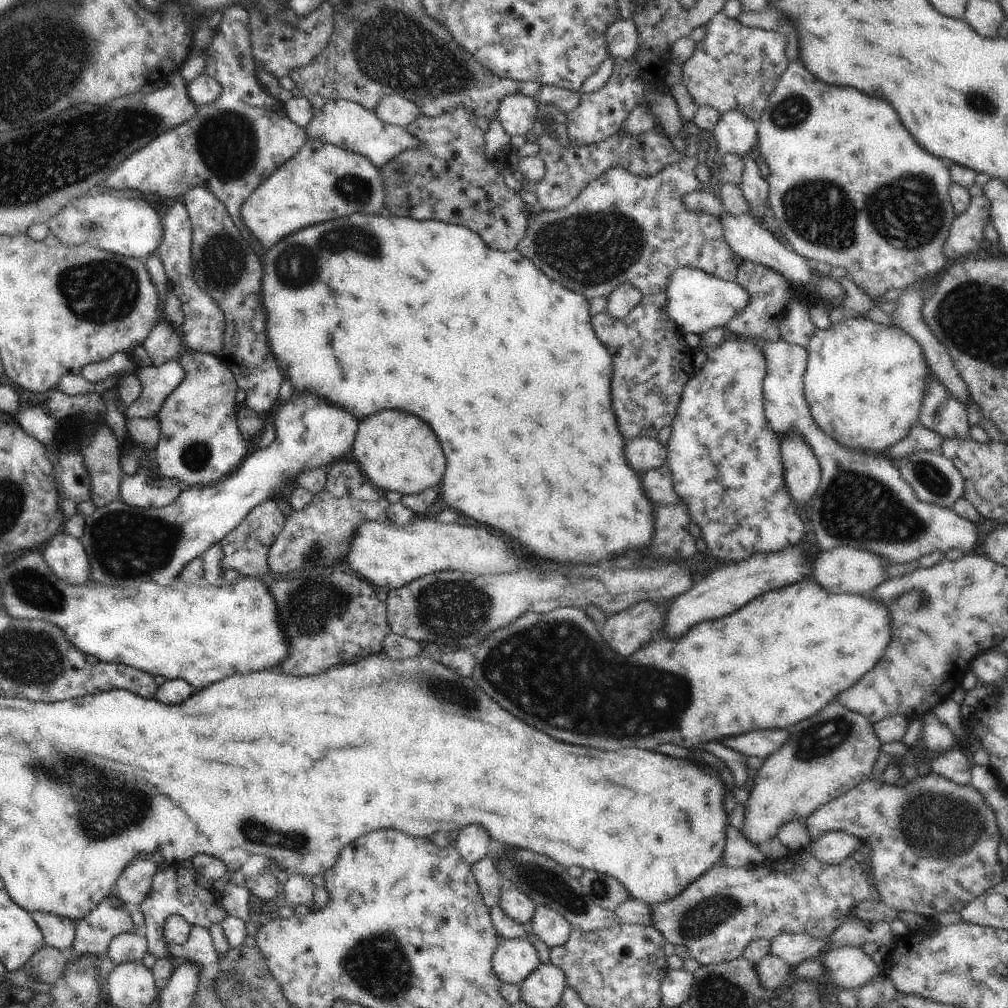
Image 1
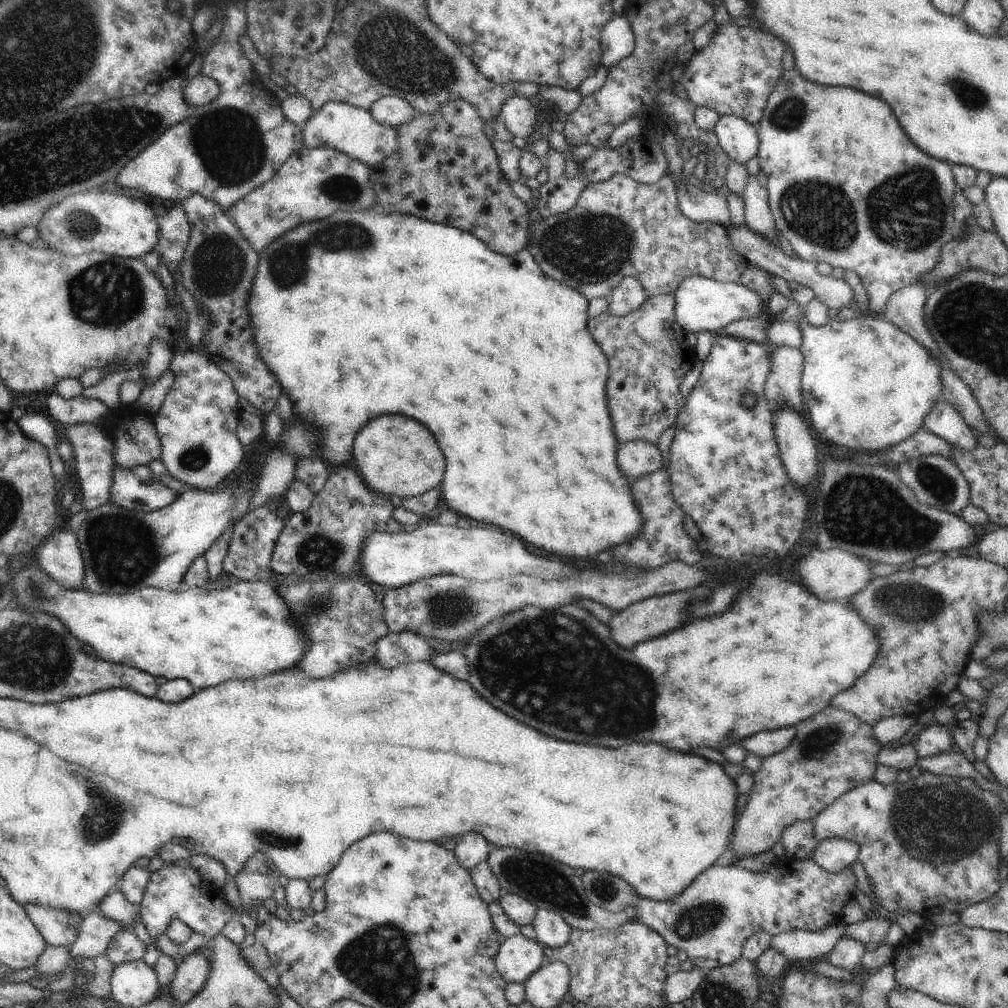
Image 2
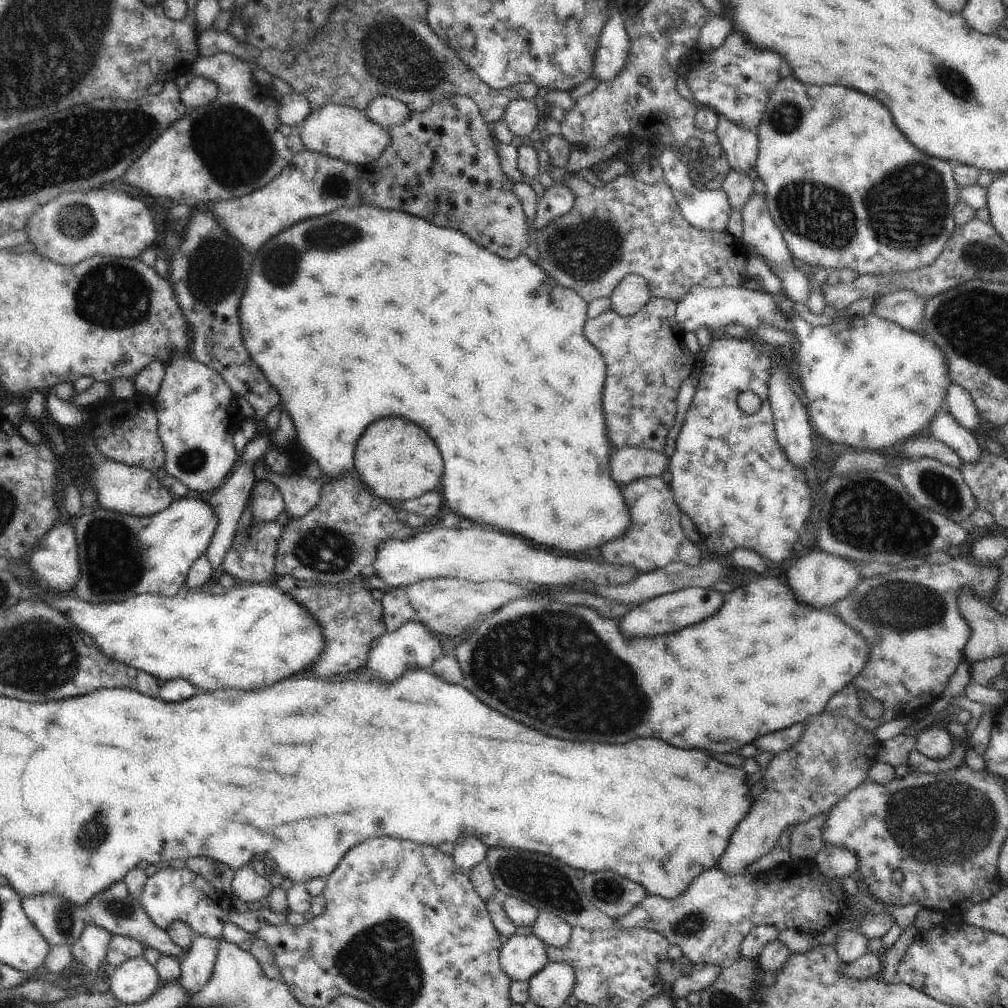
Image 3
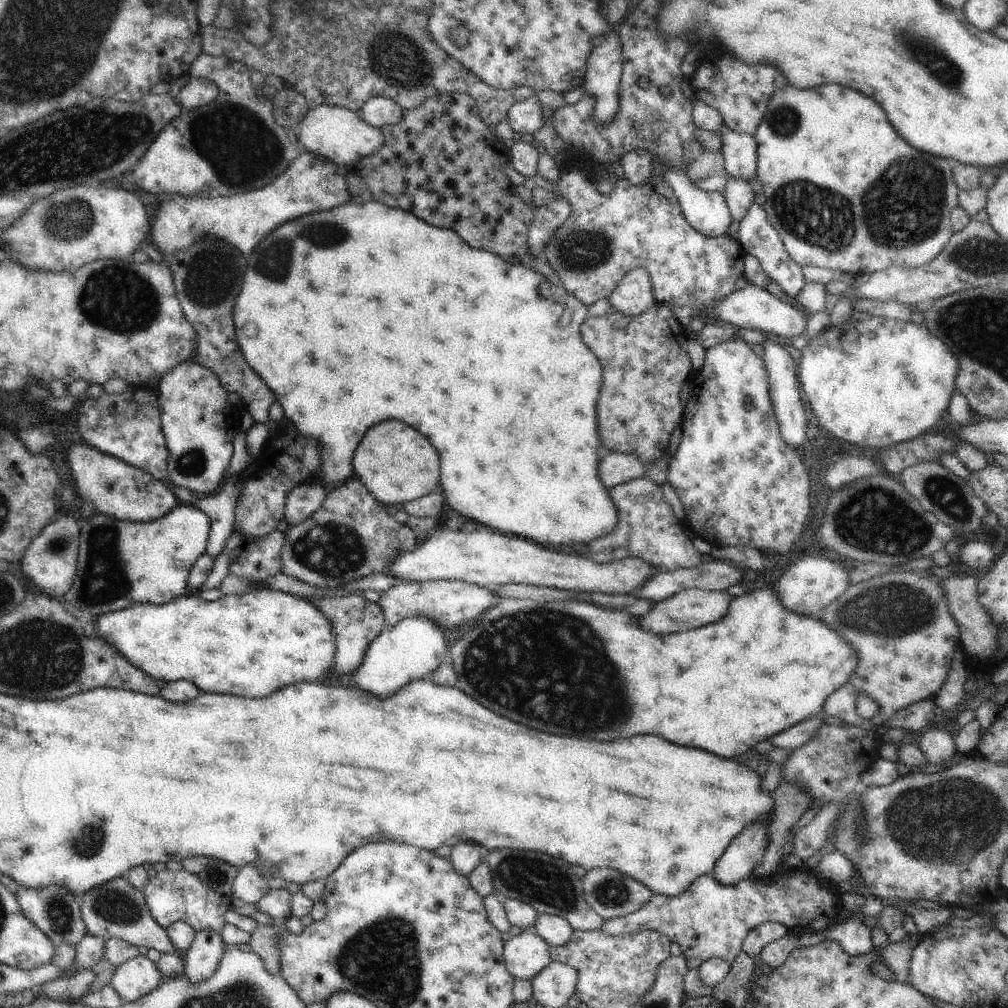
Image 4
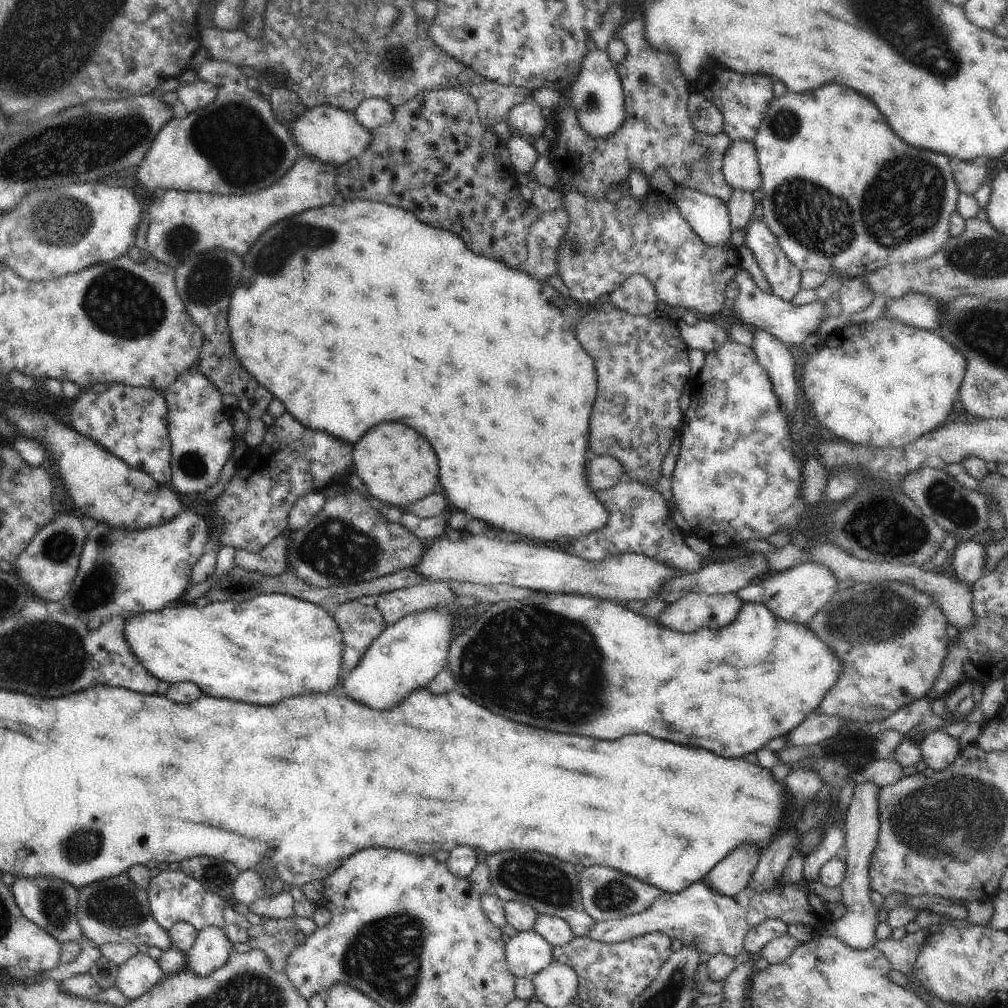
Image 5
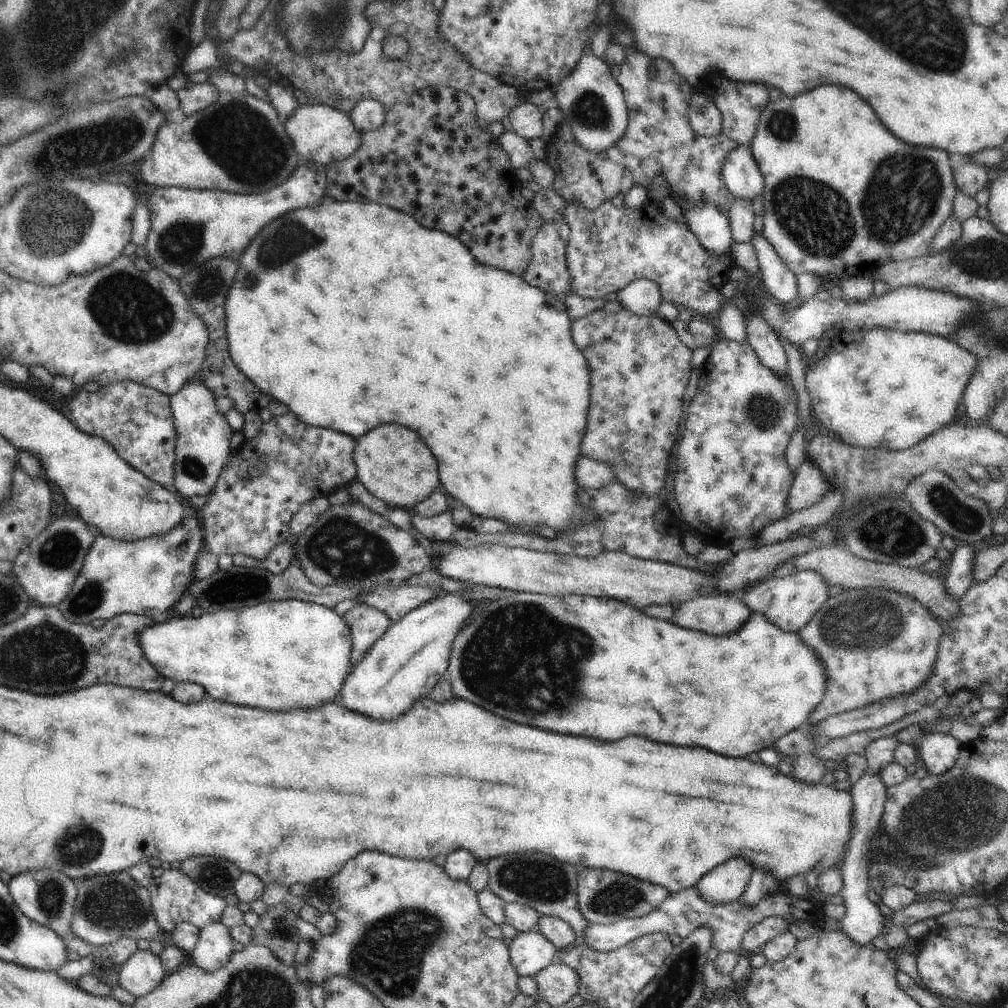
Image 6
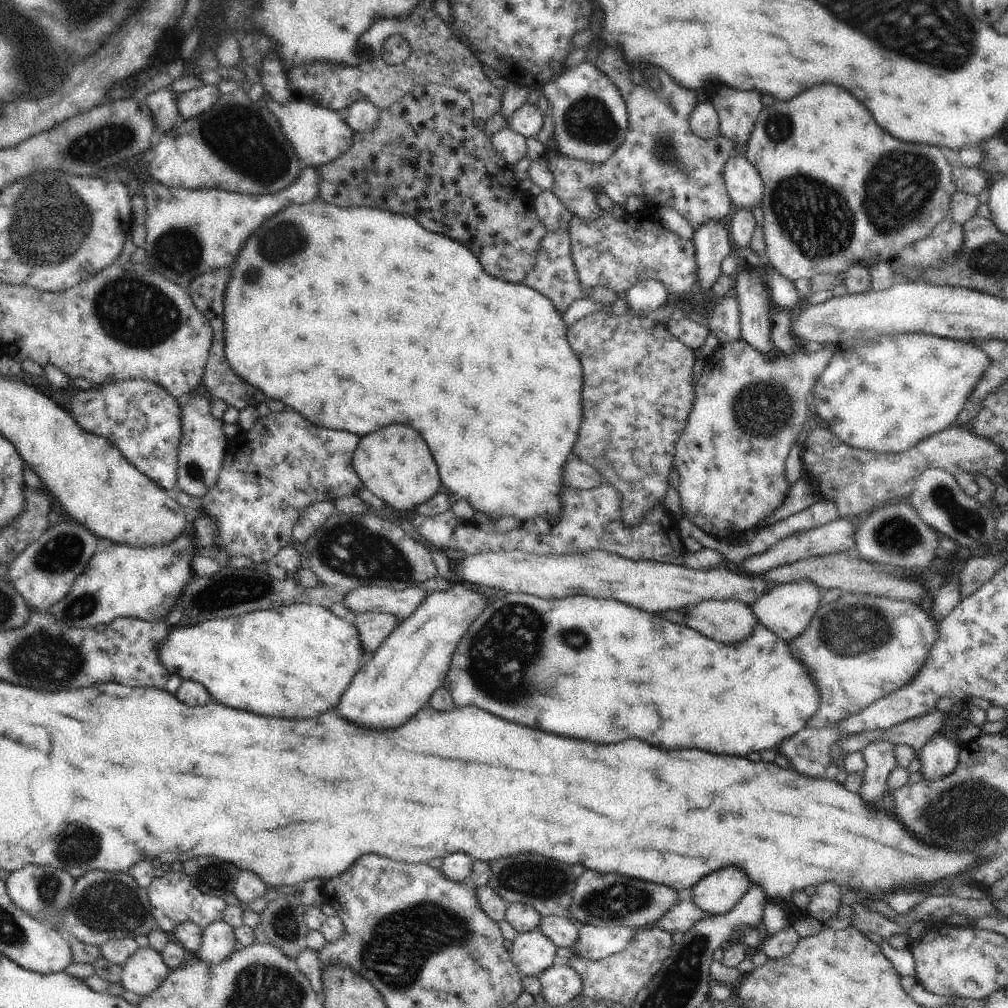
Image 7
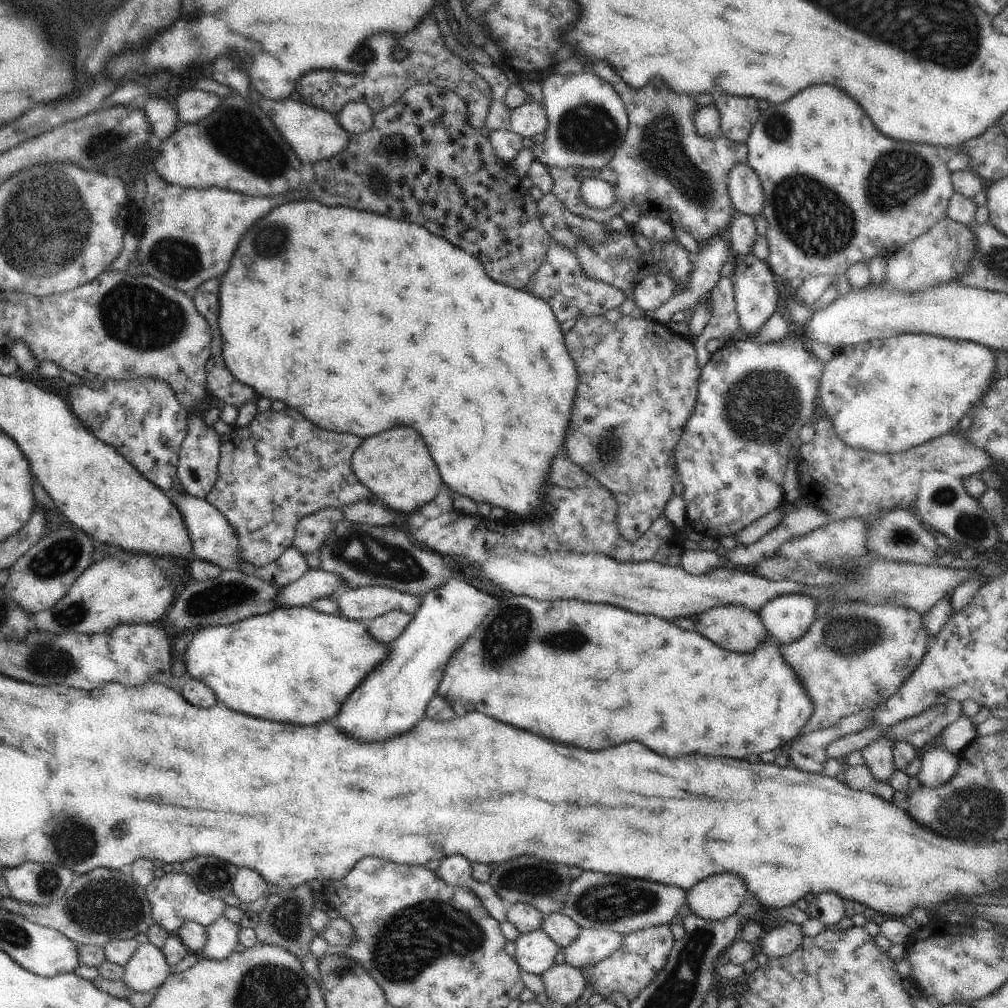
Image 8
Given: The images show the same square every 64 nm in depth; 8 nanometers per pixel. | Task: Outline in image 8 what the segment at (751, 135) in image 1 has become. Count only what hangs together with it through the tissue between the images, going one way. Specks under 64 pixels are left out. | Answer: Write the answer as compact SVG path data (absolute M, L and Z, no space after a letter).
M748 163L734 166L734 170L730 170L728 182L728 192L735 213L752 218L763 214L763 185Z

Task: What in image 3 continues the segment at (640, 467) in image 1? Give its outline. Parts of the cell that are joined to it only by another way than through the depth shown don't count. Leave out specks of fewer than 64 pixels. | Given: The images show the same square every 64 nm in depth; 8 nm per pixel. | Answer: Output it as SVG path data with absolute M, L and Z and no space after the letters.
M623 448L612 454L612 478L618 484L630 484L639 478L662 476L668 469L669 459L661 452L644 448Z

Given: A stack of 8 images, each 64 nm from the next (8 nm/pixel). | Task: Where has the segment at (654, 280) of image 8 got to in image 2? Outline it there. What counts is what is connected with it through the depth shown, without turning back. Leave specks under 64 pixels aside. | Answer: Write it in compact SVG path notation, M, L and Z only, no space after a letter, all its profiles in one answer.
M628 276L616 286L608 297L608 311L614 314L615 317L623 317L638 310L647 298L642 282L638 278Z

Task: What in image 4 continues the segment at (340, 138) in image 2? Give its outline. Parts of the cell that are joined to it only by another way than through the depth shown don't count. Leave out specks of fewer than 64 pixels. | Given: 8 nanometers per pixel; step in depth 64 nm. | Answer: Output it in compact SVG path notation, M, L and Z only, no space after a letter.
M323 104L314 110L309 110L302 122L298 125L298 138L303 151L319 154L320 157L334 162L338 166L352 165L368 154L374 154L382 148L384 136L379 128L368 126L365 120L360 118L359 111Z

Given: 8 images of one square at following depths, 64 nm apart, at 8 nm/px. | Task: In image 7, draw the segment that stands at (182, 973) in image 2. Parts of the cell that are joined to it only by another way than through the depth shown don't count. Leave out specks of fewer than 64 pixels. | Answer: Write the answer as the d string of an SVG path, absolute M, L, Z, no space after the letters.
M222 919L212 922L204 929L202 946L192 955L192 960L208 962L216 966L224 962L235 951L235 929Z

